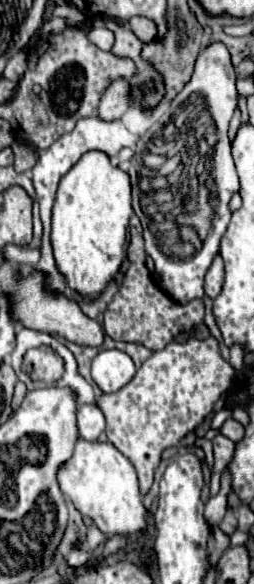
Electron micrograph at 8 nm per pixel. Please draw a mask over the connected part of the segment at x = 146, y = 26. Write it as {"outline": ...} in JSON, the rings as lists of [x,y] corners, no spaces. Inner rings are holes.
{"outline":[[[131,18],[129,20],[129,26],[133,30],[133,34],[141,40],[141,42],[151,42],[155,36],[157,36],[157,28],[155,28],[155,22],[147,20],[147,18]]]}

